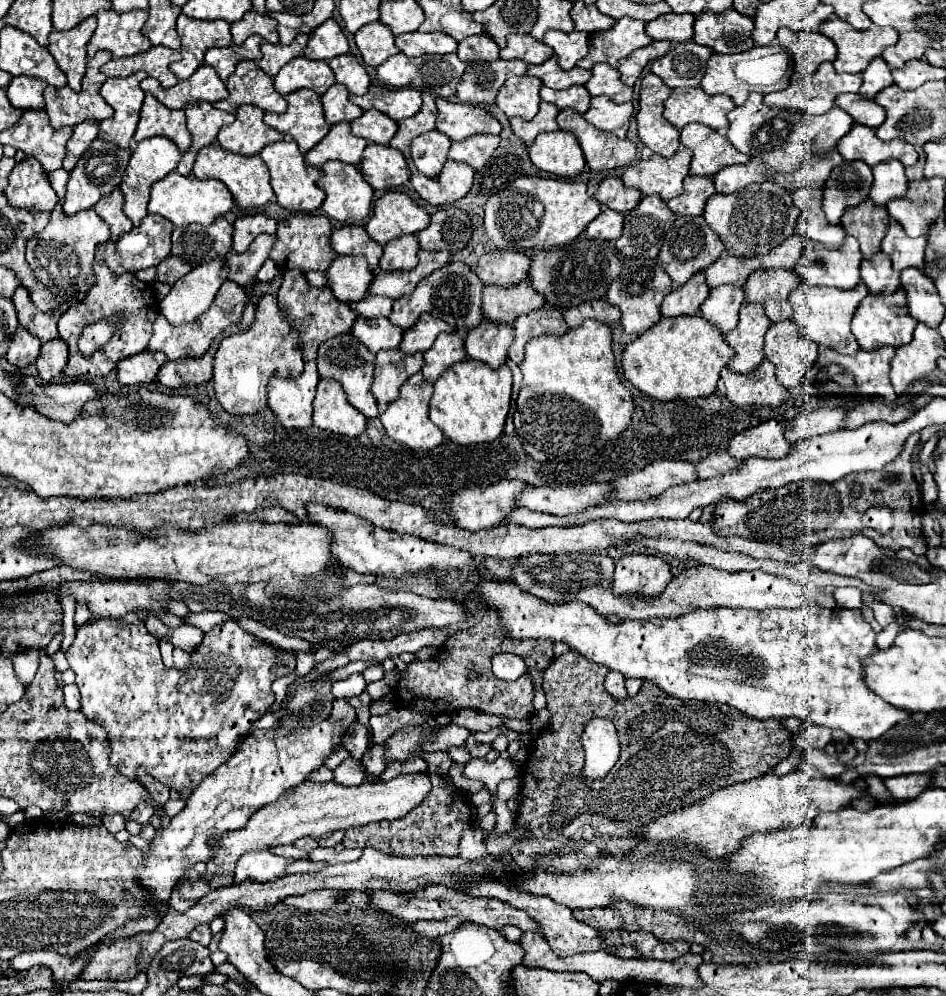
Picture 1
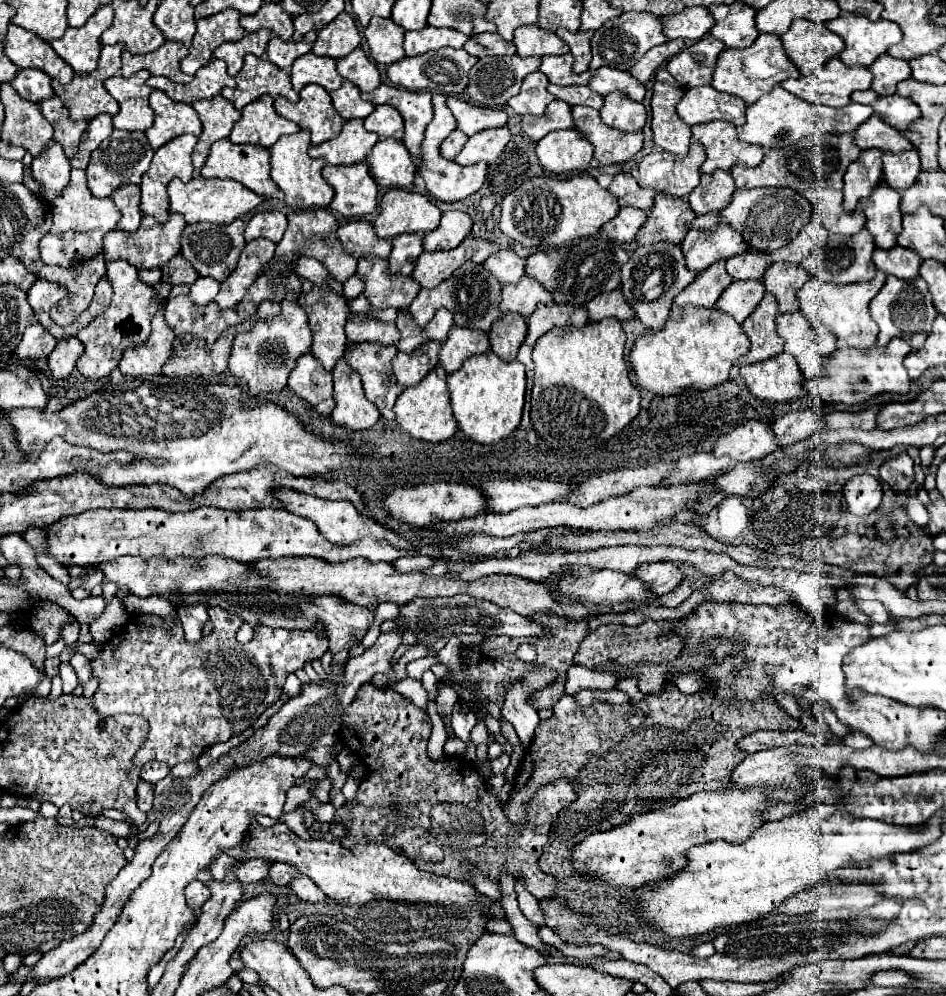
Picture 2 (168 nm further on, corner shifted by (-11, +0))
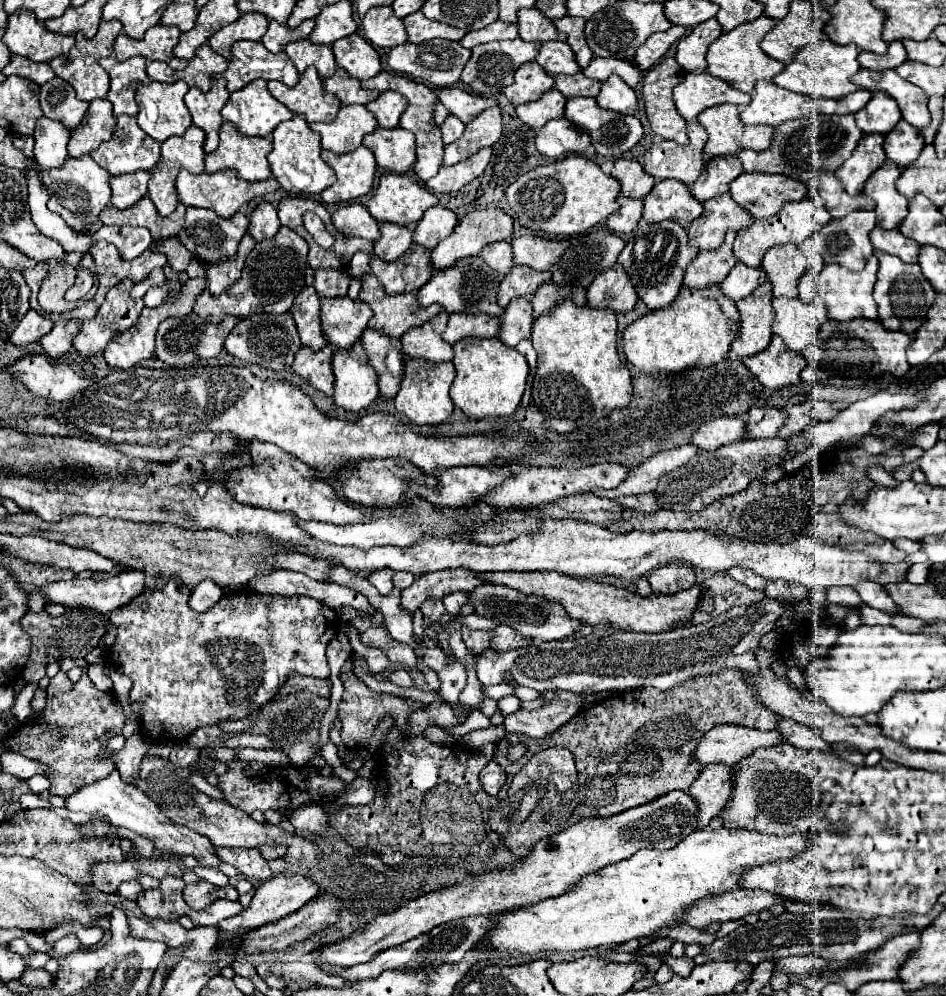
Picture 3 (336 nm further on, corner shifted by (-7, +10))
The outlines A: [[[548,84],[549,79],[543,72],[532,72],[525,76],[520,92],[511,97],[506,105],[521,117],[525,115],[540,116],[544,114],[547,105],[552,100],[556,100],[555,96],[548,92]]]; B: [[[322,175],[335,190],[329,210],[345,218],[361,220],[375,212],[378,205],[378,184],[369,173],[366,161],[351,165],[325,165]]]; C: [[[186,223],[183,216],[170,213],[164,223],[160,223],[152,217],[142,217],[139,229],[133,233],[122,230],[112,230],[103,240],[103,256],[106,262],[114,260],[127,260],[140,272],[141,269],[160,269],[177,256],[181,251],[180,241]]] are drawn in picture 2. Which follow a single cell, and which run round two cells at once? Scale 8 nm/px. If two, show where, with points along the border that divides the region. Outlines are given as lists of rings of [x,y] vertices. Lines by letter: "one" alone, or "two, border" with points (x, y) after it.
A: one
B: one
C: one

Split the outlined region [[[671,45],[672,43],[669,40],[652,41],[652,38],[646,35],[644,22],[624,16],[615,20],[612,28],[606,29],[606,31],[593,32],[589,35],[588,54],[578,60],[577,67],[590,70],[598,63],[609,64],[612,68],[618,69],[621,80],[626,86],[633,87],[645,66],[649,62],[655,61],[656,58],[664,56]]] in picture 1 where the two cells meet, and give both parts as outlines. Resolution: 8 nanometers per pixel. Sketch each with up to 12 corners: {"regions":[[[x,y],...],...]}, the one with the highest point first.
{"regions":[[[624,16],[589,35],[577,67],[619,60],[651,43],[645,23]],[[669,40],[652,41],[619,60],[618,72],[633,87],[650,62],[671,48]]]}

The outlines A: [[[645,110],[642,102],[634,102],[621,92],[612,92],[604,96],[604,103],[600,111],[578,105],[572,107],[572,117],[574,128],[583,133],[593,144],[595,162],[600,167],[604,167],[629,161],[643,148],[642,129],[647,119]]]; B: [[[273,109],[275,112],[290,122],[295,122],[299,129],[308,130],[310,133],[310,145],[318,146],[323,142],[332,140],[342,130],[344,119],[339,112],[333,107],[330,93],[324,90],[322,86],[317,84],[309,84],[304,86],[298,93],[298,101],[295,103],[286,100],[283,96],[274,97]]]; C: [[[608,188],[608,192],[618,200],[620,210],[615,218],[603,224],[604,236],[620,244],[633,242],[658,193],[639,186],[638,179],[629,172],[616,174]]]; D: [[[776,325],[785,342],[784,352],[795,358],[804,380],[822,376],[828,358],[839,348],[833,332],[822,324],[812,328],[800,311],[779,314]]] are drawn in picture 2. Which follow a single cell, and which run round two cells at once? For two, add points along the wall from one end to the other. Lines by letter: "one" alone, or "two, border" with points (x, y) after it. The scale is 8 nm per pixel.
A: two, border (600, 111), (600, 119), (606, 125), (622, 131), (641, 131)
B: one
C: two, border (620, 207), (631, 206), (647, 211)
D: one

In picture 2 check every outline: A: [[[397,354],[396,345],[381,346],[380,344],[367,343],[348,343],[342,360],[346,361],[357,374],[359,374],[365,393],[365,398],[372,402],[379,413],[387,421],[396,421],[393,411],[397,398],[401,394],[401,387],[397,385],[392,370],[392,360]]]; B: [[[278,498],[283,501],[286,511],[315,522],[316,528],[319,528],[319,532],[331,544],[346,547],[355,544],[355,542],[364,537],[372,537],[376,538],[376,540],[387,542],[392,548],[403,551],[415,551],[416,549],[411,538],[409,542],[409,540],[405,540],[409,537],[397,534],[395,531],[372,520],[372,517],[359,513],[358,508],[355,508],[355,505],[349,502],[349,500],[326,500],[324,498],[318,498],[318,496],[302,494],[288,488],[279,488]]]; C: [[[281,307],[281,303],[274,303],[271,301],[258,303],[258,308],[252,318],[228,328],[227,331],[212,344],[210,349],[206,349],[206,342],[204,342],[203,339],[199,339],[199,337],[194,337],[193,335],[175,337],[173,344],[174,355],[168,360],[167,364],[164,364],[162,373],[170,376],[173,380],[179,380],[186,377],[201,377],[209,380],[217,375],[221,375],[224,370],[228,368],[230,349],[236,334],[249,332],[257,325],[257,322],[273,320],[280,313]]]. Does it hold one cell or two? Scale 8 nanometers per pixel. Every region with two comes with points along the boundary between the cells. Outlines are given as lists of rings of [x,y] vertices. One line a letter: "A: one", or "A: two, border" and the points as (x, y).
A: one
B: one
C: one

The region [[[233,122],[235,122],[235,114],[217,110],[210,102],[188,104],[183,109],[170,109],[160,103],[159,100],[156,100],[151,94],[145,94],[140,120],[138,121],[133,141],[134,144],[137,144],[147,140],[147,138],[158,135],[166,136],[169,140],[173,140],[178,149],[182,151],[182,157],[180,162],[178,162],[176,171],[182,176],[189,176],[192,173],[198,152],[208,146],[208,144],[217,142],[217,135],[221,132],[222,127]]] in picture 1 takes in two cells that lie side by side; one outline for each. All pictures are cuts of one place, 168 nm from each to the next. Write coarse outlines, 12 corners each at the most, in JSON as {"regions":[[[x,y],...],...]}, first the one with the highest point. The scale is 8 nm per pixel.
{"regions":[[[145,94],[134,144],[162,135],[184,153],[192,142],[183,109]],[[205,101],[188,104],[186,124],[192,142],[176,171],[189,176],[198,152],[217,142],[235,114]]]}

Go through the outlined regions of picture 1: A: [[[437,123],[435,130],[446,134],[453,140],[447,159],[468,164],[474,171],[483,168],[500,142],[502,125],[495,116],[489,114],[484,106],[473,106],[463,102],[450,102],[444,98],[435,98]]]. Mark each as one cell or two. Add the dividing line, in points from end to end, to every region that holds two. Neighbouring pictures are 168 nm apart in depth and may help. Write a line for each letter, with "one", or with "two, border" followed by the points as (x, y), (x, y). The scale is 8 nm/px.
A: two, border (498, 135), (480, 132), (453, 141)

